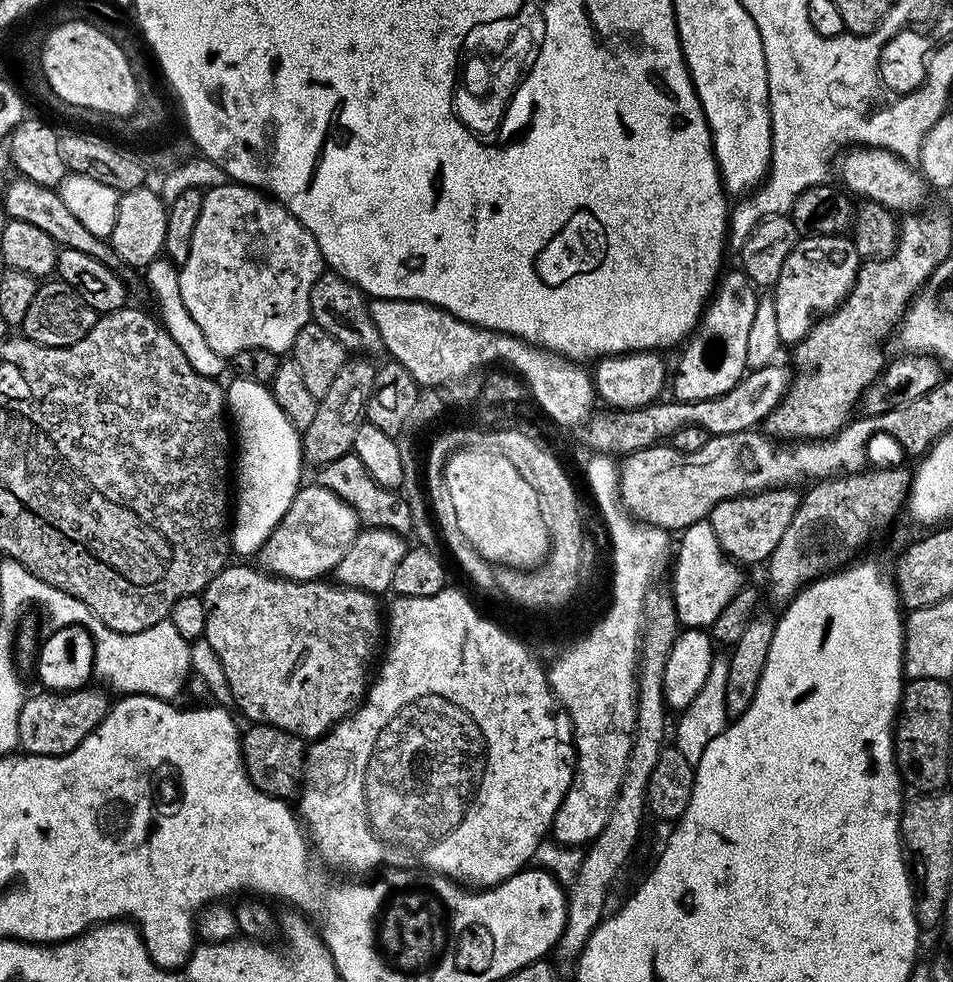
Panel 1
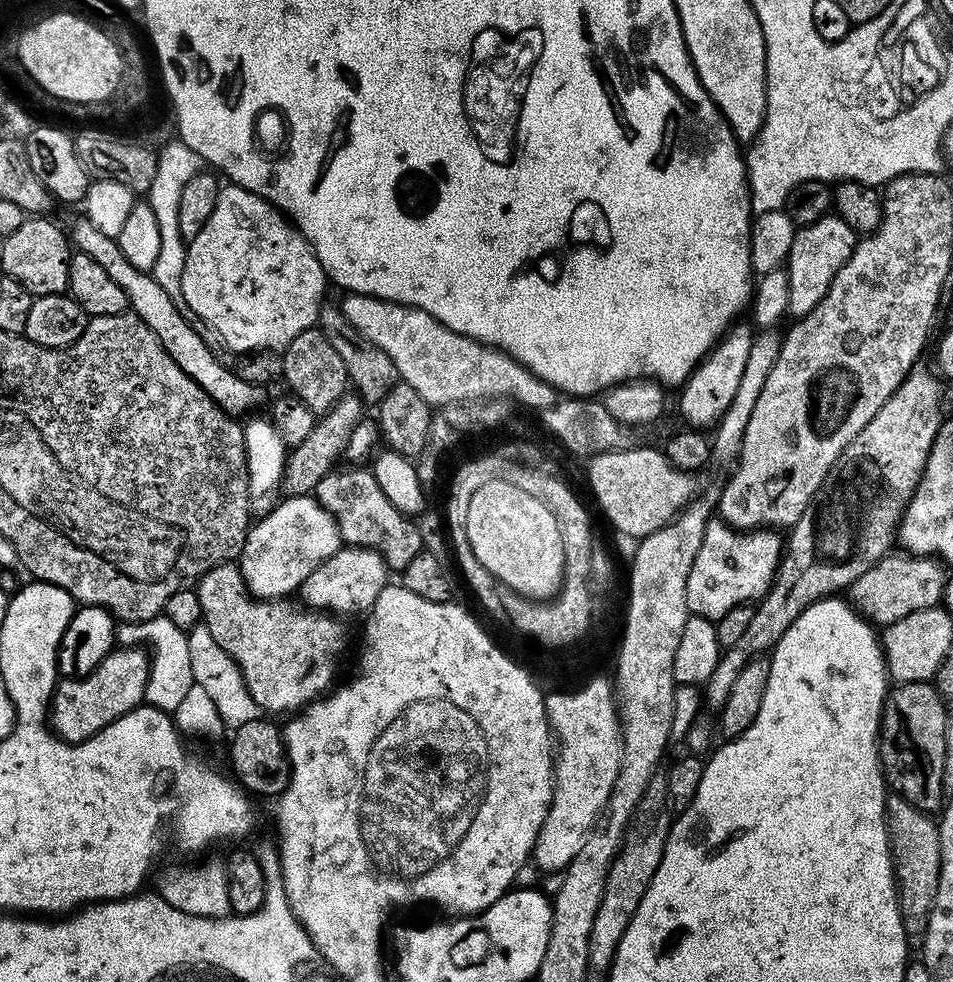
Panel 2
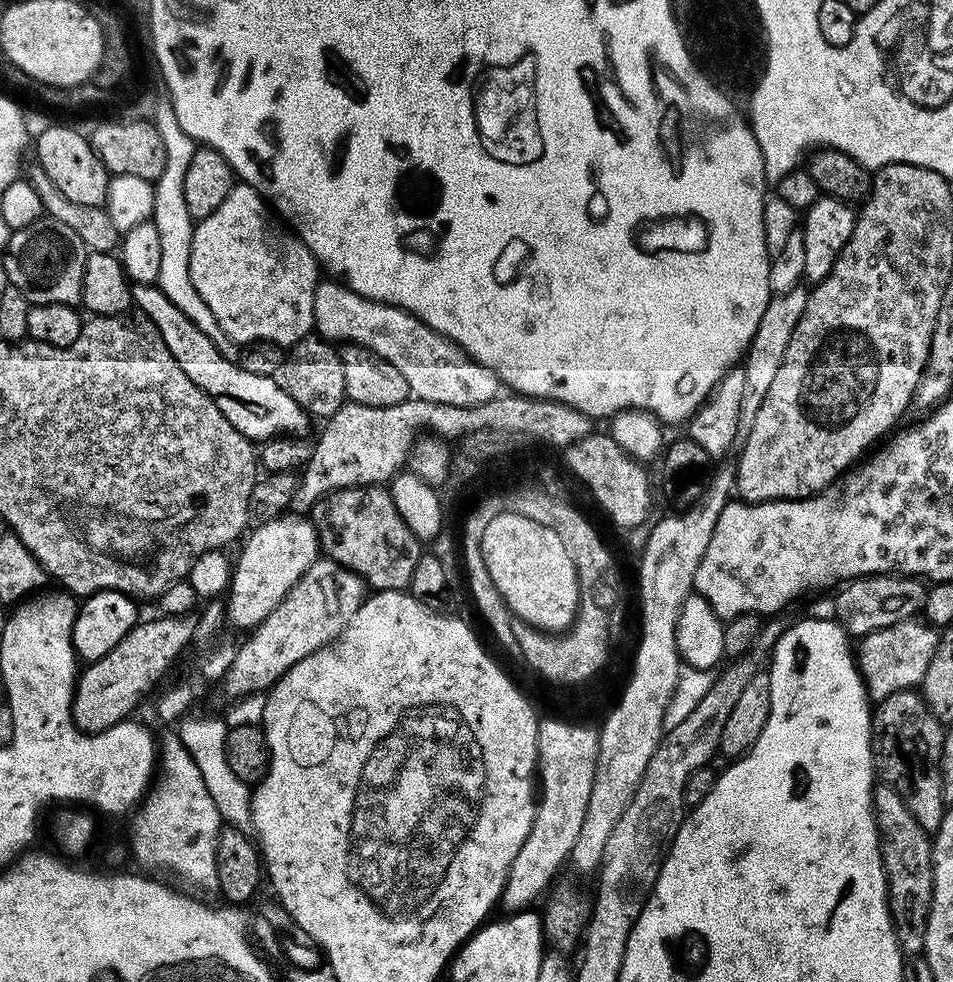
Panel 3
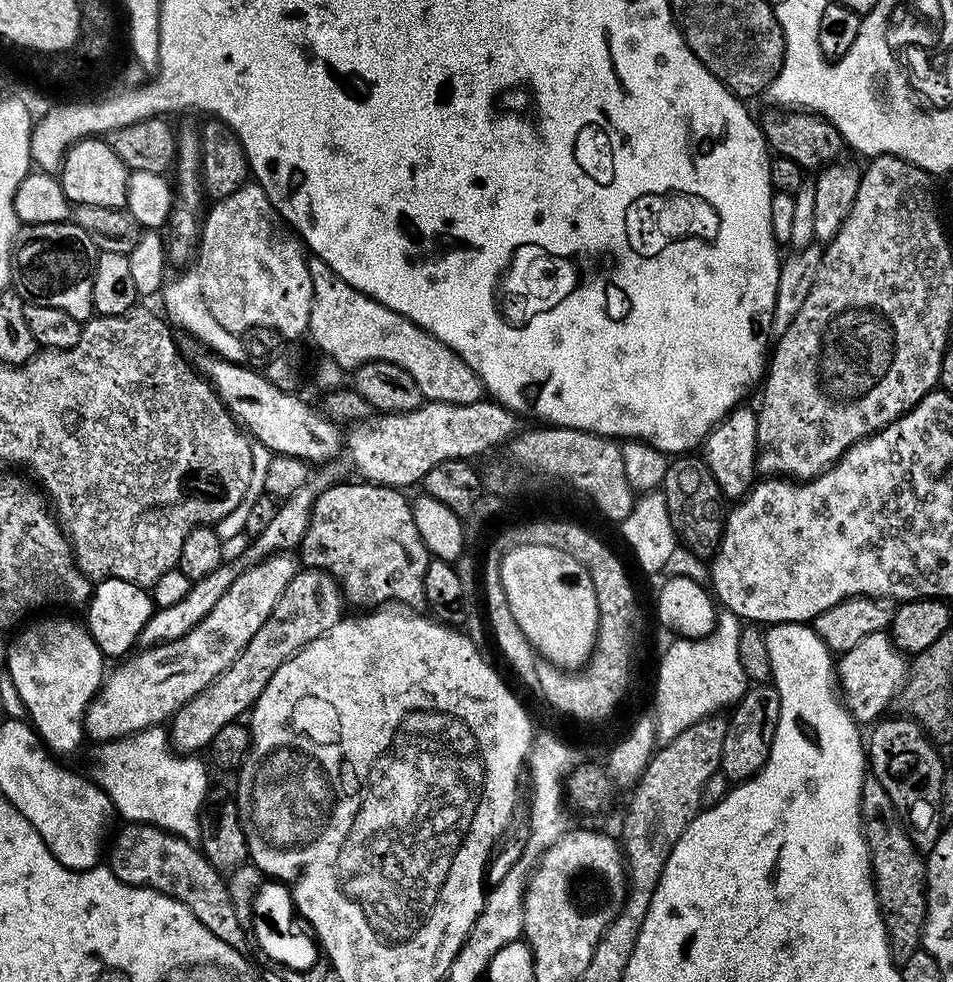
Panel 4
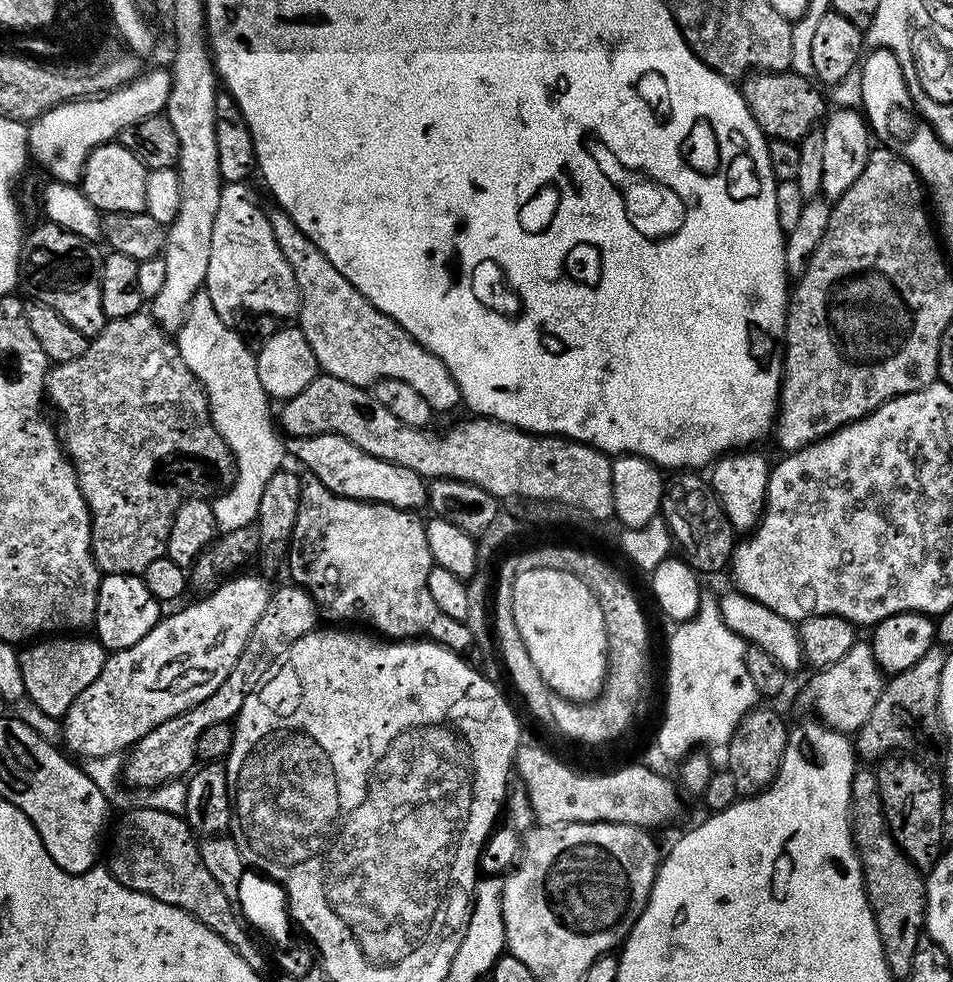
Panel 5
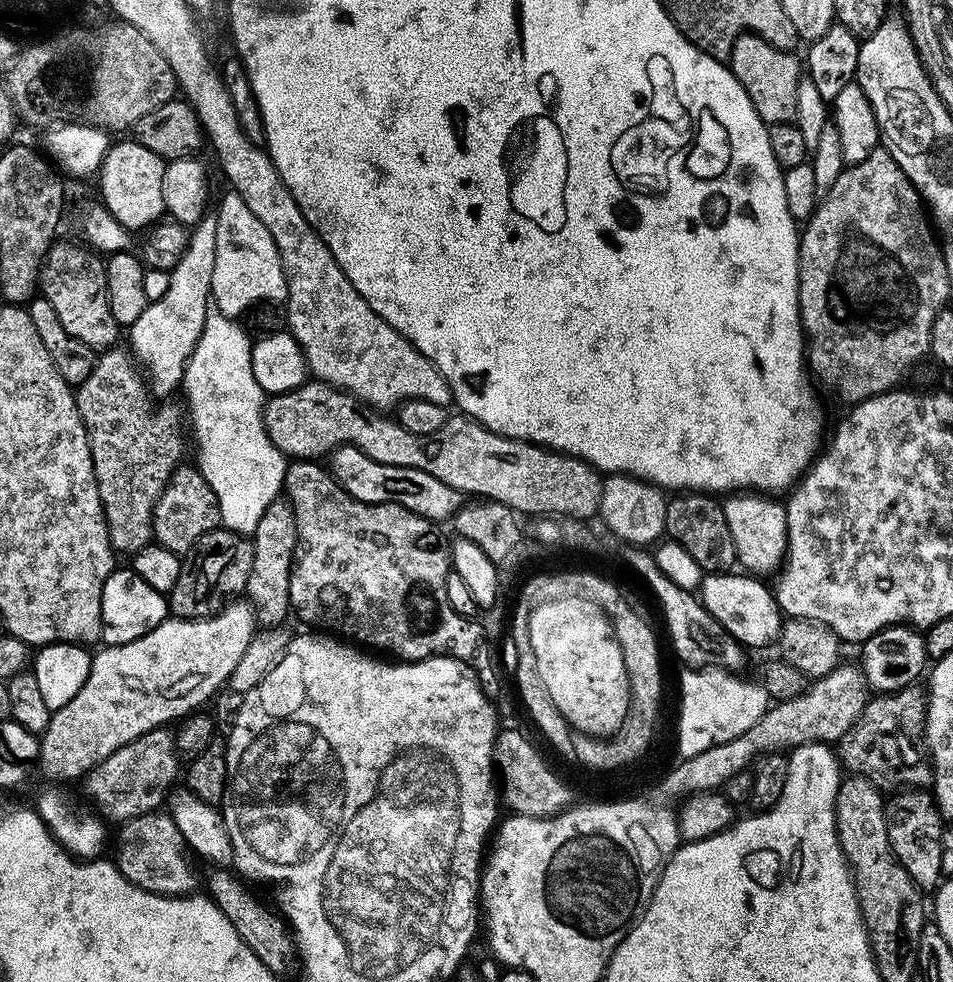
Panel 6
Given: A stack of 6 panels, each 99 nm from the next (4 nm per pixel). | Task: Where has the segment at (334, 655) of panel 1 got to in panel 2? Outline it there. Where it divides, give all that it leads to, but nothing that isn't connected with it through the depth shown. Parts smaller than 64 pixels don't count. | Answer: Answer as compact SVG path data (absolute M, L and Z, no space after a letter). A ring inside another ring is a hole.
M232 562L206 570L194 591L198 594L198 602L202 602L202 623L209 628L218 645L240 667L246 690L265 713L295 714L321 699L337 683L336 671L348 648L348 628L340 621L343 619L339 615L309 610L303 603L292 598L258 600L248 591L239 567Z

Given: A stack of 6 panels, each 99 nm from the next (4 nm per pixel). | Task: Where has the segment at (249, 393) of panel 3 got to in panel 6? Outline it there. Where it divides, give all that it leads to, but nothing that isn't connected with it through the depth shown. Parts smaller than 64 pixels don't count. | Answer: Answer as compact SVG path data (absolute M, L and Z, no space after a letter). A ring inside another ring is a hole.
M349 444L335 448L330 454L331 460L332 477L340 483L342 490L346 490L346 494L350 494L358 502L397 504L414 514L426 517L431 522L451 521L462 507L462 493L454 490L454 486L446 486L446 482L438 482L438 478L433 478L422 470L374 462L374 458L362 454L362 450Z

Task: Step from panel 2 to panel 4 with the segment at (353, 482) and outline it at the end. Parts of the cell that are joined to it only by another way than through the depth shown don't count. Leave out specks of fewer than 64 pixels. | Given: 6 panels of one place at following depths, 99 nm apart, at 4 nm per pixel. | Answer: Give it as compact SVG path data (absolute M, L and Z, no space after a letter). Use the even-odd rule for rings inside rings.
M337 482L329 486L326 490L322 490L318 494L318 498L312 506L310 520L306 526L306 532L298 549L298 556L301 561L309 568L321 568L323 572L328 572L336 579L336 583L340 586L340 591L349 605L357 604L357 609L372 610L377 606L388 606L395 602L400 606L407 606L413 610L420 610L425 607L424 591L422 590L422 578L426 574L426 566L430 559L428 547L422 542L422 538L418 534L418 526L414 526L414 514L412 506L407 496L399 488L387 488L384 484L370 484L367 482L355 482L356 484L343 484Z

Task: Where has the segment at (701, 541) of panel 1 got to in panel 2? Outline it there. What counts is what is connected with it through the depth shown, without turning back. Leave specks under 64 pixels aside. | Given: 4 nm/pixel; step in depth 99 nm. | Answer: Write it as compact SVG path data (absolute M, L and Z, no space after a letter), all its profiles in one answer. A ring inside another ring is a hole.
M719 518L709 520L702 546L698 546L698 558L694 558L690 578L686 578L689 613L715 622L722 618L722 614L730 614L734 606L758 602L768 593L776 578L781 555L782 536L779 531L742 532Z

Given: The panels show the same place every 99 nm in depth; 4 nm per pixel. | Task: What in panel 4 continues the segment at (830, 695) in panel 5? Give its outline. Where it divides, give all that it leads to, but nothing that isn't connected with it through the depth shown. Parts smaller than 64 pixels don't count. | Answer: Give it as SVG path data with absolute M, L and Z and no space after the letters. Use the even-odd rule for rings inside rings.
M887 631L866 634L862 642L843 652L836 664L836 675L842 689L843 703L854 719L864 726L879 721L904 688L909 667L909 657L901 652Z

